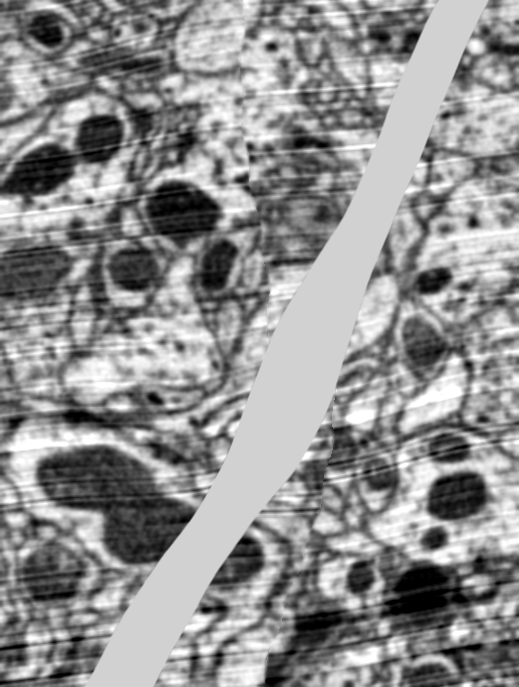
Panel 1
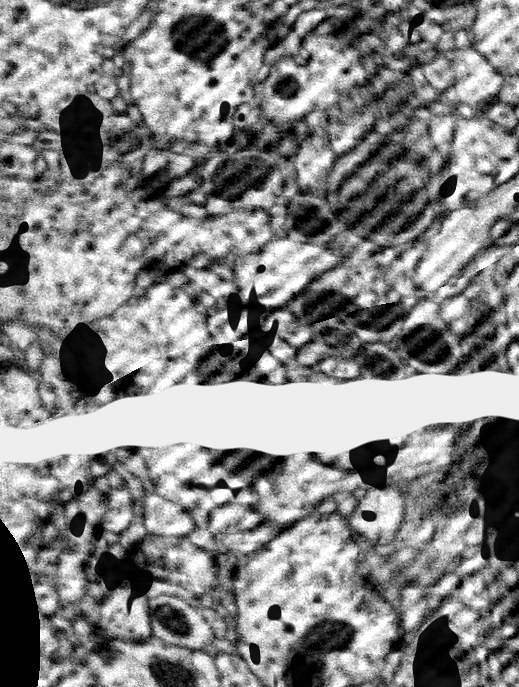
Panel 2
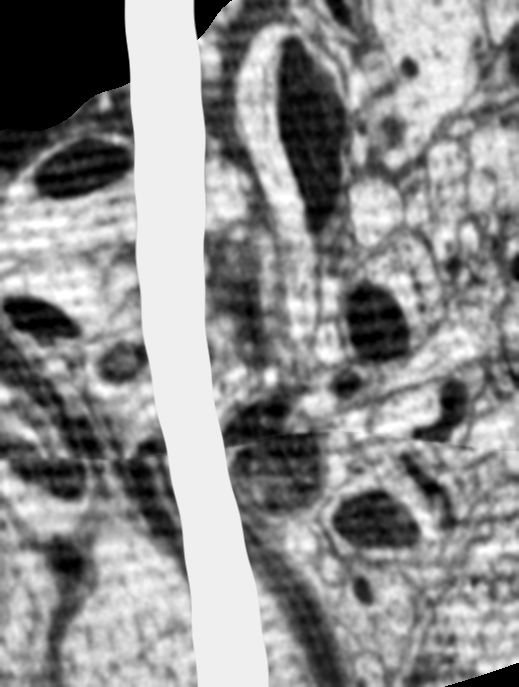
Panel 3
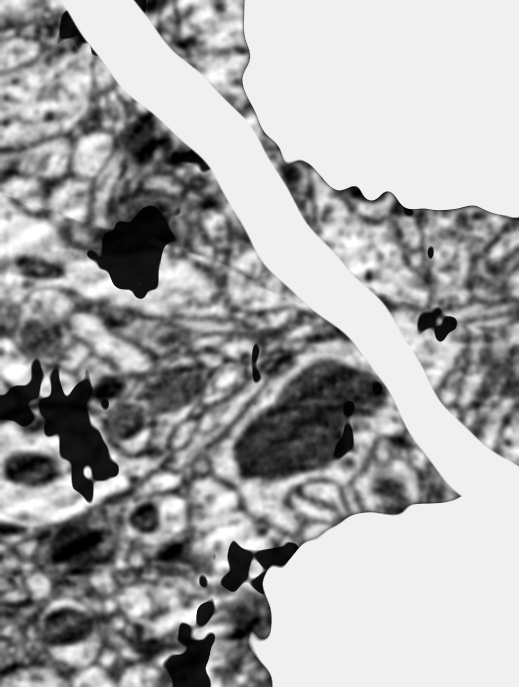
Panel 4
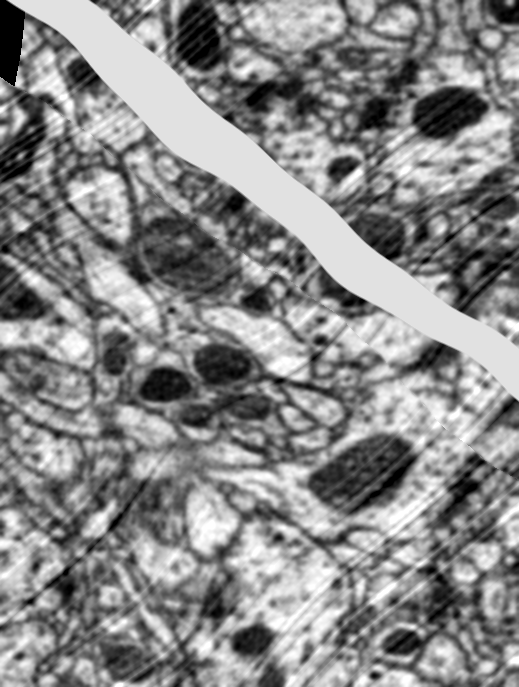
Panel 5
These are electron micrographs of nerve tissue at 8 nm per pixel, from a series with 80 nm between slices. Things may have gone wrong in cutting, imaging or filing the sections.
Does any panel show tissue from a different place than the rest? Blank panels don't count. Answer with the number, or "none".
3

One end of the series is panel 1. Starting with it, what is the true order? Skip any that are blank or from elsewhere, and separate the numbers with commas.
1, 4, 5, 2

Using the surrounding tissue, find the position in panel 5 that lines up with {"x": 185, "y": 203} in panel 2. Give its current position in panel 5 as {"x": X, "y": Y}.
{"x": 428, "y": 260}

